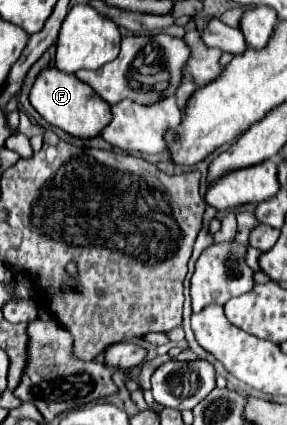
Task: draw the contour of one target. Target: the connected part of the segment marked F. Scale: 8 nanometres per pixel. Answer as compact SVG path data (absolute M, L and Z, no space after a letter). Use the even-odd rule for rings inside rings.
M47 66L45 70L41 70L41 74L37 76L33 88L31 88L31 106L55 128L65 130L71 136L79 136L79 138L93 138L99 136L103 126L107 126L107 122L111 120L111 112L107 102L95 94L95 90L91 90L91 86L87 86L85 82L81 82L75 74L67 74L61 72L57 68Z

